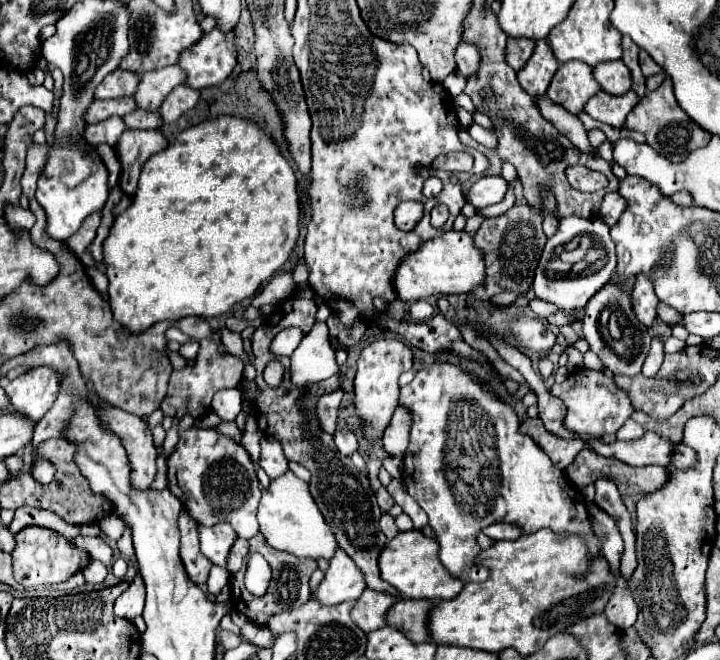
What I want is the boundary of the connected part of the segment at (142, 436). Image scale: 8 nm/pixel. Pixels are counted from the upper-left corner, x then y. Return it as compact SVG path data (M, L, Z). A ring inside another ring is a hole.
M104 406L100 412L102 420L110 426L110 430L118 432L118 436L124 440L128 460L132 466L132 484L142 490L150 488L158 472L156 468L158 454L148 424L142 418L128 414L120 408Z

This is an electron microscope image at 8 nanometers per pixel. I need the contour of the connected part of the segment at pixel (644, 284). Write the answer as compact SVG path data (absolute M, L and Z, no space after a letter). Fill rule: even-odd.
M640 274L634 282L634 290L630 296L632 296L632 310L634 310L636 318L646 328L650 328L656 318L656 304L658 304L658 296L654 294L652 282L644 274Z

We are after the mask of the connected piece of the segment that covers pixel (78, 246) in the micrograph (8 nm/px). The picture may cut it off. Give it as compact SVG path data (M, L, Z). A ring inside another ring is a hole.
M102 212L98 214L90 214L90 218L86 218L86 222L82 222L82 230L78 230L78 234L72 234L66 240L66 246L70 246L70 250L74 250L74 254L80 258L82 252L86 252L86 248L90 246L90 242L96 236L96 228L100 226L102 220Z

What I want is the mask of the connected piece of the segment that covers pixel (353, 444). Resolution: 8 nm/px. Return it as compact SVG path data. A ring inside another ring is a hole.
M336 430L334 432L334 442L336 442L336 448L346 456L356 452L356 448L358 448L358 440L350 430Z

